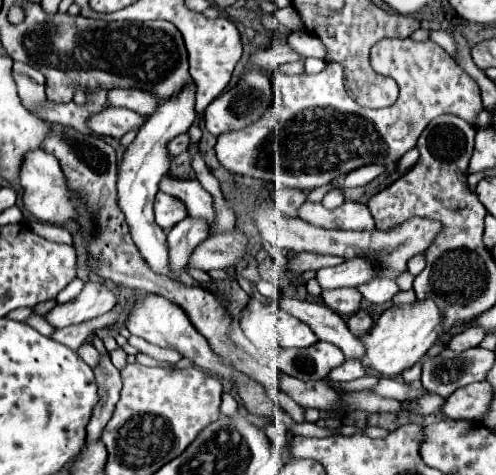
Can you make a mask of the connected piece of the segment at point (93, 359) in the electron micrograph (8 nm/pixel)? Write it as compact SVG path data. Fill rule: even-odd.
M83 343L79 349L77 349L79 357L89 365L89 367L95 367L99 365L99 351L91 345L91 343Z

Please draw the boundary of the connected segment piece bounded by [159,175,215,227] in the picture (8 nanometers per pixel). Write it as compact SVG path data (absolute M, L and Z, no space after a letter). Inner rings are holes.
M163 175L163 179L159 181L159 191L181 199L187 205L191 217L201 217L209 223L209 227L213 225L215 221L213 199L197 179L179 179L171 175Z

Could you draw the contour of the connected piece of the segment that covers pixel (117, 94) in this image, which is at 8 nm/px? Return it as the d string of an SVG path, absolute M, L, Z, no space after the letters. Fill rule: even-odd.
M111 89L109 103L113 107L125 107L143 117L149 117L157 109L159 99L153 93L147 93L143 89Z

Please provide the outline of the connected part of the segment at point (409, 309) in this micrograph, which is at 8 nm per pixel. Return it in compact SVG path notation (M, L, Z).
M431 299L415 301L411 305L391 305L375 321L371 333L367 337L361 337L367 349L361 363L381 375L397 375L413 367L443 333L443 317L443 311Z

